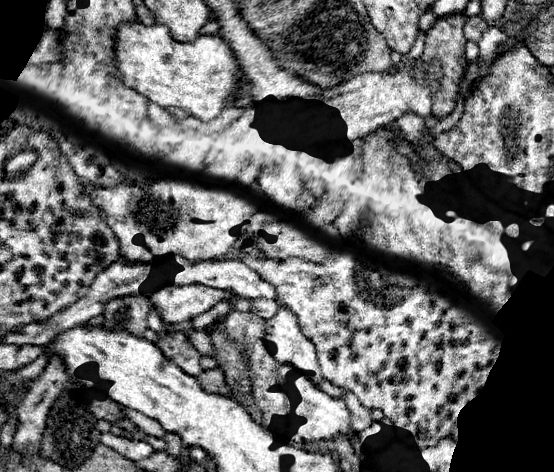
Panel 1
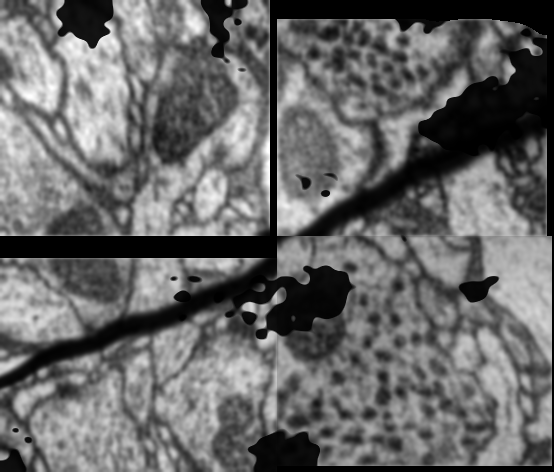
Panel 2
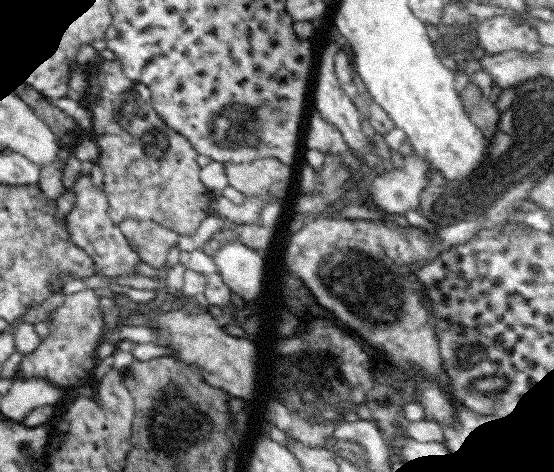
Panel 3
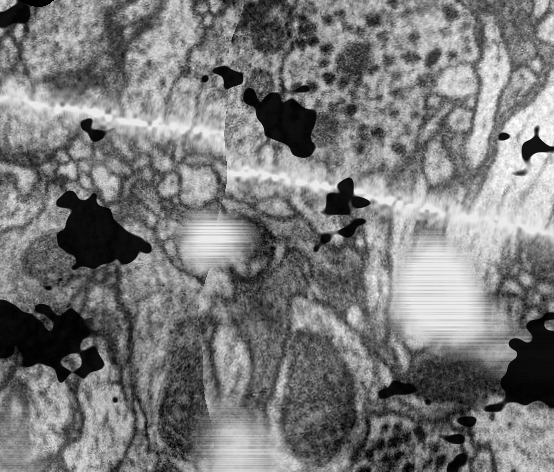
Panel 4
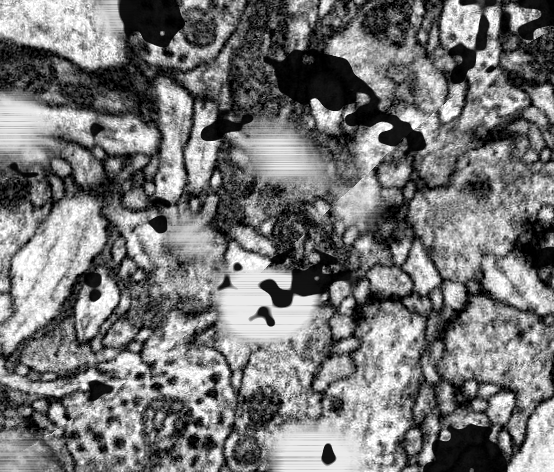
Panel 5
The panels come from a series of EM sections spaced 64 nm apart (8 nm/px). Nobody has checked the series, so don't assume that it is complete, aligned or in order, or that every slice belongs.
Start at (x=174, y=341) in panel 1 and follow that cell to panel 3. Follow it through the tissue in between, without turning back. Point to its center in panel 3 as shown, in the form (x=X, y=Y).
(x=395, y=137)

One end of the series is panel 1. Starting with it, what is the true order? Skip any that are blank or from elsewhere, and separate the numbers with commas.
1, 2, 3, 4, 5

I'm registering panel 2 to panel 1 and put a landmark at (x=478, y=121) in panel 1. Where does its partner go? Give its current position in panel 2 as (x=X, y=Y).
(x=91, y=404)

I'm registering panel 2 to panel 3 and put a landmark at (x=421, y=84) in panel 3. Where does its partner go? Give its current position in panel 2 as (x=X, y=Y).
(x=493, y=197)

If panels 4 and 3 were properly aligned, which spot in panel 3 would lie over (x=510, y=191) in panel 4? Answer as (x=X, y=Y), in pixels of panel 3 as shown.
(x=373, y=28)

